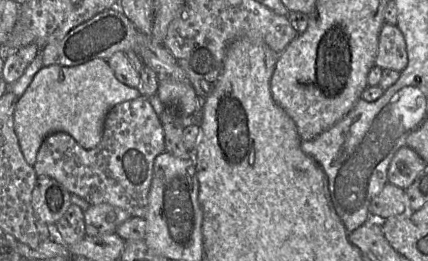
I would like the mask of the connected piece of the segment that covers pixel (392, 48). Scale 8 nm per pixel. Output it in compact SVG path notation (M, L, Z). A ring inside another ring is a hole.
M385 23L382 27L375 64L382 70L391 69L398 72L407 67L406 41L397 26Z

